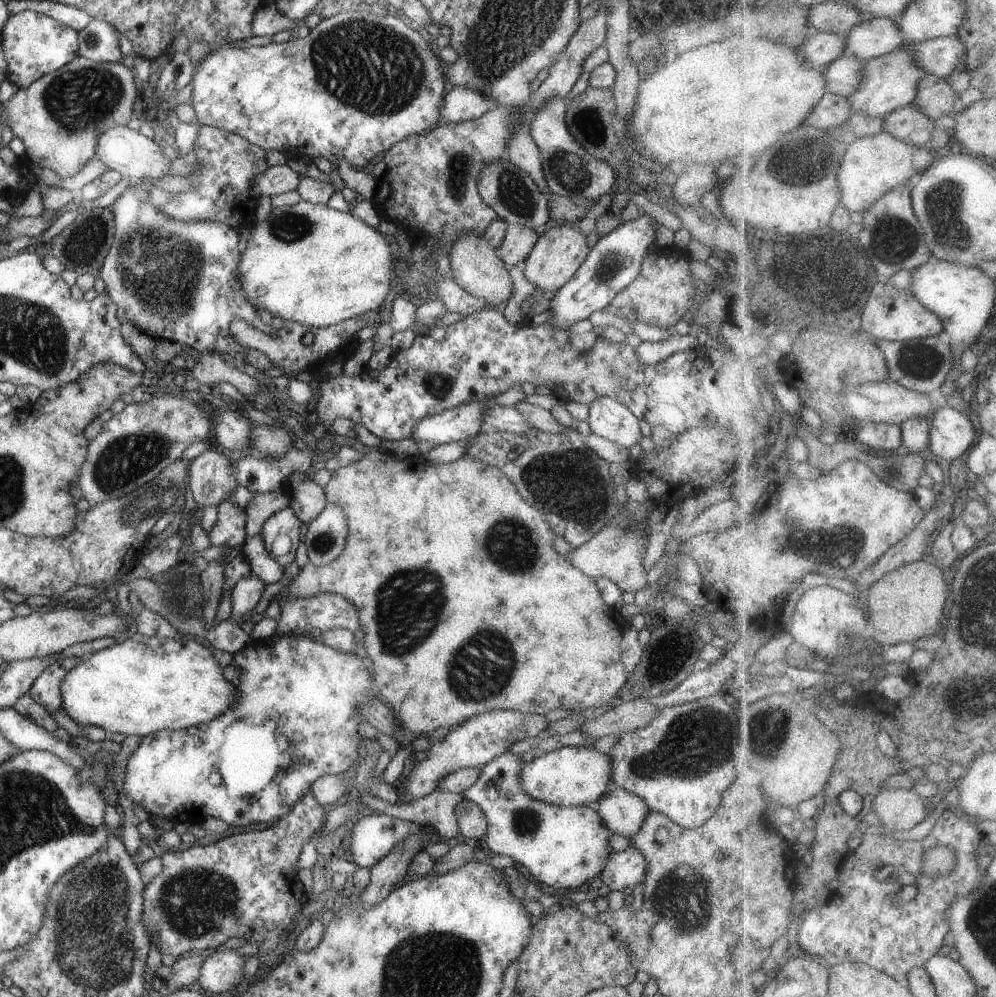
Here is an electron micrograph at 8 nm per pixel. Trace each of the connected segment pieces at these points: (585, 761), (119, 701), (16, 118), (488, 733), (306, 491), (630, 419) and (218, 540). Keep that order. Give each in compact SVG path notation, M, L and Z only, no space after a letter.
M567 746L524 764L520 780L533 799L565 807L594 807L612 786L611 768L611 756L598 752L593 746Z
M132 631L123 636L119 644L85 656L76 668L64 676L60 684L61 708L78 725L96 726L110 735L120 732L142 737L162 730L186 730L212 720L212 716L222 714L236 700L238 690L225 679L223 670L212 650L210 652L196 638L168 640Z
M76 56L58 70L37 78L27 88L19 88L16 94L2 104L6 125L15 137L22 140L24 155L32 161L32 170L29 173L34 180L32 186L33 189L39 189L41 196L50 188L48 185L37 185L42 168L56 172L60 178L78 174L90 160L96 158L97 138L101 133L114 125L126 125L133 118L133 106L140 90L136 87L132 73L122 62L99 63Z
M490 710L480 712L462 724L448 730L442 741L432 744L430 750L417 757L416 764L406 780L402 782L399 791L400 803L412 804L414 800L420 800L428 794L435 792L440 780L462 768L477 767L483 768L494 758L508 753L510 746L524 738L536 738L545 733L551 722L548 722L544 715L522 714L510 710Z
M299 471L294 472L288 481L291 490L289 507L302 523L308 525L328 504L323 488Z
M594 397L589 404L587 423L592 434L624 448L632 448L643 437L640 420L620 401L608 397Z
M231 499L219 505L218 520L212 526L208 538L210 546L229 546L234 548L245 544L246 514Z

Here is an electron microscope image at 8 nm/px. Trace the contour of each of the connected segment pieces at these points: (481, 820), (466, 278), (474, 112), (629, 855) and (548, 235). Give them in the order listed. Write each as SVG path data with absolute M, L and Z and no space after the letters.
M463 799L454 808L460 839L469 842L482 842L487 832L487 820L480 806Z
M464 233L449 251L450 265L454 281L466 293L484 300L489 307L502 308L511 298L513 282L509 268L501 260L496 250L492 249L482 238L473 233Z
M454 85L446 89L441 116L446 123L476 120L496 106L496 101L483 92L464 85Z
M631 846L623 852L611 852L599 877L612 891L629 892L643 882L646 869L647 862L644 855L636 847Z
M560 223L559 226L545 230L526 257L526 267L523 269L526 280L534 284L536 288L540 288L542 292L555 293L562 288L587 257L590 248L586 246L586 237L576 225L568 223Z

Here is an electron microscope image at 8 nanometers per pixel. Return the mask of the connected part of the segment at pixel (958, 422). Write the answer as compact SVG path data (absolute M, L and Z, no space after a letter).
M952 405L938 408L932 417L931 455L952 462L964 456L978 438L974 430L974 422L968 413L962 412Z

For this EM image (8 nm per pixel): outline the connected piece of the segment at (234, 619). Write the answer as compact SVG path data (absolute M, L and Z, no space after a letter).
M253 573L240 580L231 590L232 608L227 620L238 625L244 622L243 617L255 609L266 587L266 584Z

